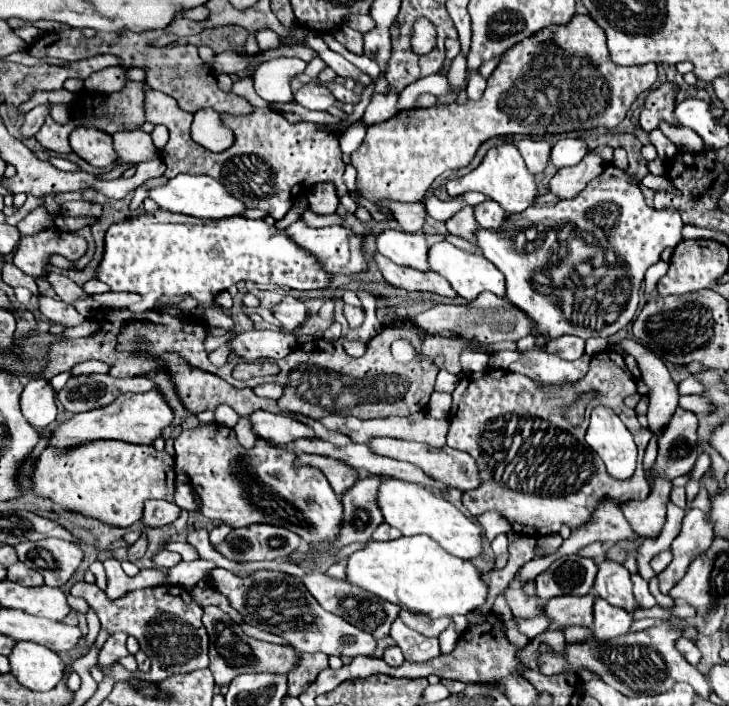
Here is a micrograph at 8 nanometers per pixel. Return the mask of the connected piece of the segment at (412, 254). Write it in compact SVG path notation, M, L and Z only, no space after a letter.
M385 231L377 235L379 253L389 257L397 265L413 267L417 271L429 271L429 243L421 233L405 233L405 231Z

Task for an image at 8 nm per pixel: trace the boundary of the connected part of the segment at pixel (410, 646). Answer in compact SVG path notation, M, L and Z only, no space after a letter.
M399 617L391 625L390 636L397 641L399 649L405 655L405 661L425 663L425 661L431 661L433 657L439 655L439 641L437 639L429 639L429 637L419 635L417 631L409 629Z

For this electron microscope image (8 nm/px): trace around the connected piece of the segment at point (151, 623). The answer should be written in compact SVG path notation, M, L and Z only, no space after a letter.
M77 581L71 587L71 595L83 597L97 611L101 627L105 631L109 633L125 631L139 641L141 651L145 651L151 659L151 671L137 673L139 679L159 683L161 679L167 679L173 673L205 669L209 665L207 657L209 637L201 623L203 609L195 603L195 599L187 593L185 587L149 587L149 589L129 591L121 599L111 601L97 585Z

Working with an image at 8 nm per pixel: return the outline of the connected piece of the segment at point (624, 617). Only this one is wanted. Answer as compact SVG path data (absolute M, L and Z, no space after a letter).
M597 597L595 601L595 637L597 639L611 639L629 633L633 617L619 607L605 603L605 599Z

